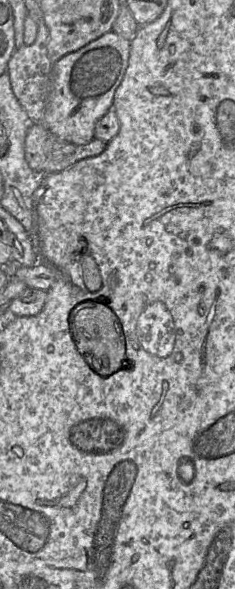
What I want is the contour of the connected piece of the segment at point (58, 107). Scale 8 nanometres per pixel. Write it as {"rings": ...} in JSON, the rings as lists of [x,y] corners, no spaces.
{"rings":[[[110,31],[53,64],[42,123],[59,139],[85,145],[94,139],[97,122],[113,106],[114,93],[128,66],[131,40]]]}

